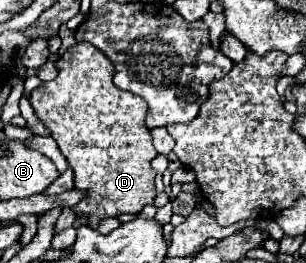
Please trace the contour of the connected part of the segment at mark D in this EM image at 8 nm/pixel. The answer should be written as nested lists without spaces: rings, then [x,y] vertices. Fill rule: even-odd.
[[[76,44],[68,48],[58,60],[58,76],[30,92],[30,102],[36,116],[50,130],[52,138],[58,142],[60,152],[66,156],[70,168],[74,170],[74,188],[86,192],[74,212],[78,218],[88,218],[90,228],[98,228],[104,218],[136,214],[146,204],[154,204],[154,170],[150,166],[152,158],[158,154],[152,146],[150,130],[144,126],[146,102],[140,96],[132,96],[112,84],[114,66],[112,62],[92,44]]]

